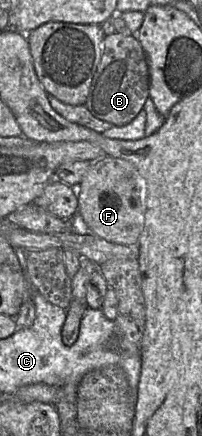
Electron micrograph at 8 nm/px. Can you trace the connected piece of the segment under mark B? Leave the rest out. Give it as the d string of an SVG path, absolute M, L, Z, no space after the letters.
M113 33L104 37L101 57L85 102L90 113L113 126L130 123L149 97L149 72L145 53L136 35Z

